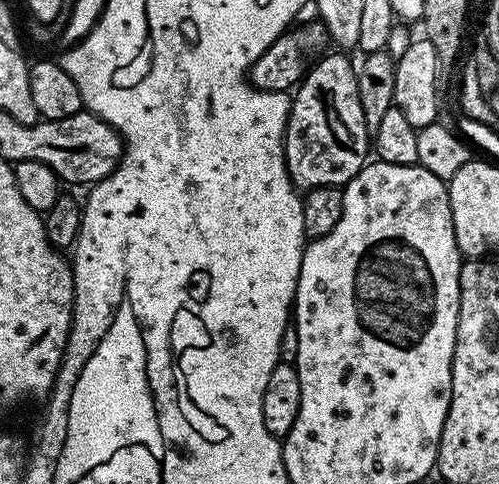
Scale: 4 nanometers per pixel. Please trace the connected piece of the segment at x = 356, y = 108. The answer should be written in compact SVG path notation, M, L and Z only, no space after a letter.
M326 53L310 66L306 71L304 79L301 80L296 88L297 96L292 96L289 104L289 120L285 126L285 168L291 177L294 187L298 189L308 189L311 187L341 187L350 183L355 176L365 168L365 164L371 155L371 132L367 121L363 117L363 105L359 102L359 85L357 84L357 67L348 59L348 54L337 53L341 55L333 55L334 53Z

